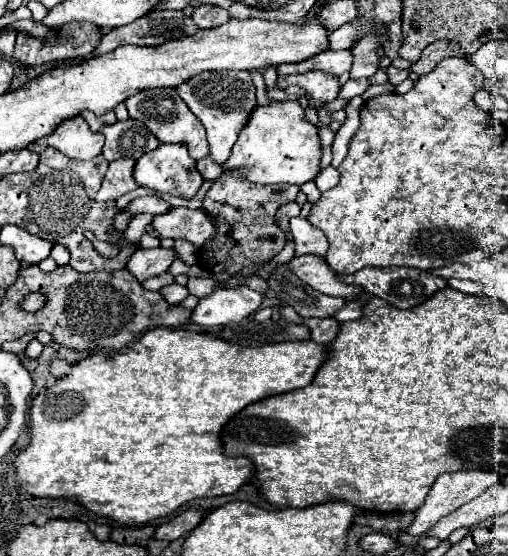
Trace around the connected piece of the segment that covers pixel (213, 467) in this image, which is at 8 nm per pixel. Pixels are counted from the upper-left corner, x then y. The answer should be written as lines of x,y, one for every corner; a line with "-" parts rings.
152,328
136,344
132,344
128,350
122,350
122,352
116,352
116,354
94,352
94,354
82,358
80,362
76,362
72,366
70,374
66,374
60,380
56,380
56,384
52,388
40,392
32,400
32,404
30,404
30,422
28,422
30,442
16,458
16,480
34,498
76,498
78,504
82,504
88,512
94,512
98,518
110,518
110,520
114,520
114,522
118,522
122,526
148,524
148,522
152,522
156,518
172,514
184,502
194,500
194,498
204,498
204,496
210,498
210,496
232,494
232,492
236,492
242,484
246,484
252,478
254,466
252,466
252,462
248,458
236,458
234,460
234,458
226,458
224,456
222,442
220,442
220,426
224,426
224,422
228,422
234,416
234,412
240,412
242,408
246,408
252,402
258,402
258,400
268,398
268,396
276,396
276,394
282,394
282,392
290,392
290,390
308,386
312,382
316,370
320,368
320,364
324,360
326,360
326,346
320,346
320,344
316,344
312,340
271,343
258,346
258,348
246,348
246,346
228,344
228,342
224,342
220,338
210,336
210,334
190,332
190,330
182,330
182,328
178,328
178,330

